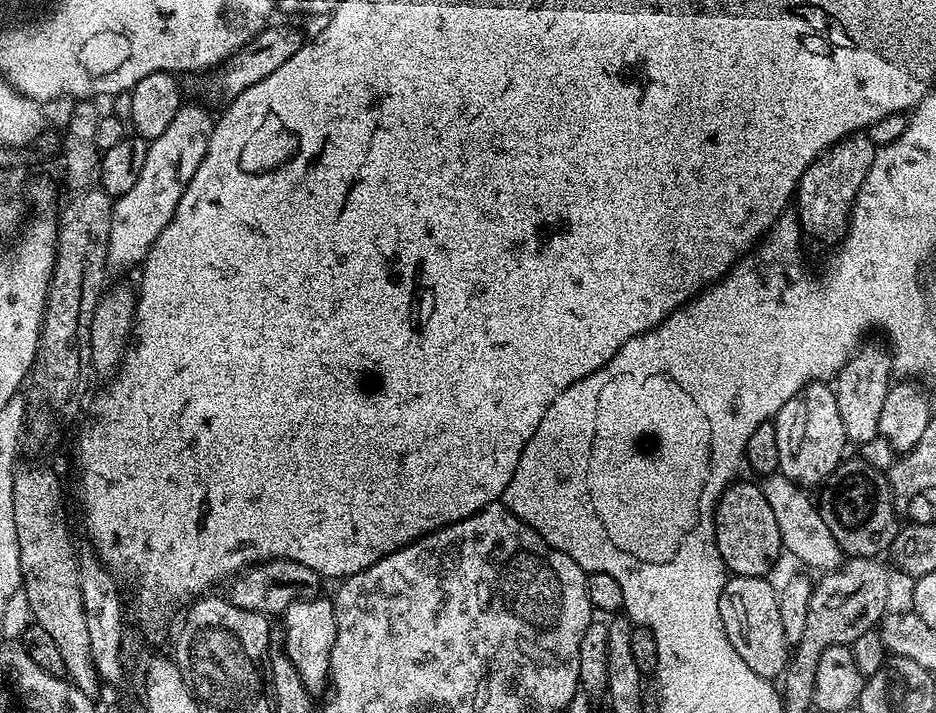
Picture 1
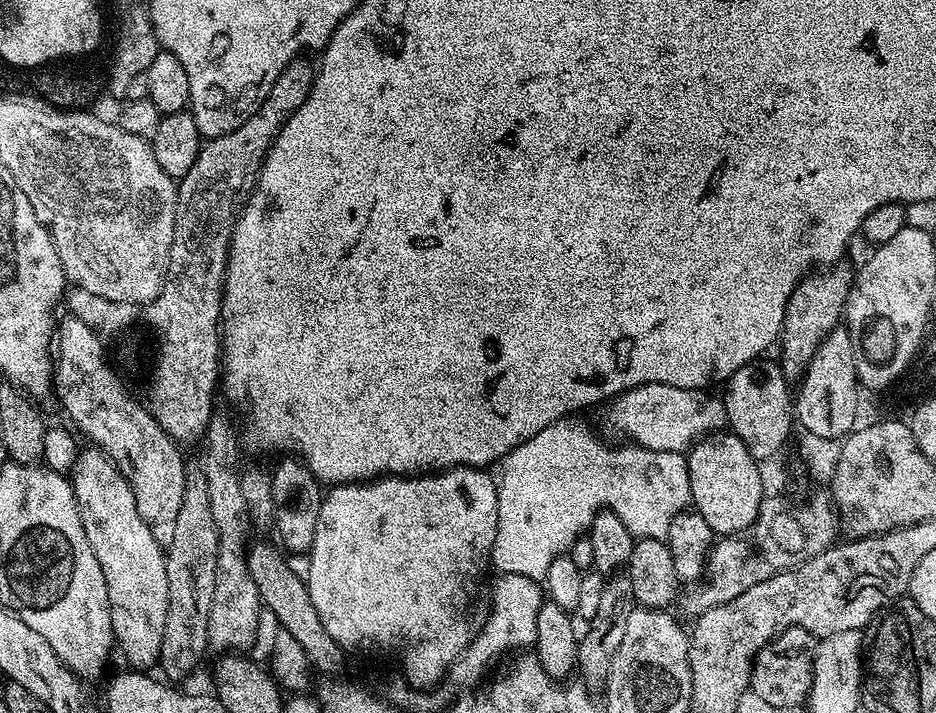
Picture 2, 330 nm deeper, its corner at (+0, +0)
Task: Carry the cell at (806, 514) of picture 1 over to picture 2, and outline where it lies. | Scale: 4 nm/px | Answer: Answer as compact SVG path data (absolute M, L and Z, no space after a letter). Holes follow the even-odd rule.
M639 384L629 392L622 392L607 405L608 420L631 443L639 444L655 452L683 453L686 446L717 430L728 428L728 415L724 409L723 399L719 395L711 396L711 391L702 388L679 388L669 384Z

